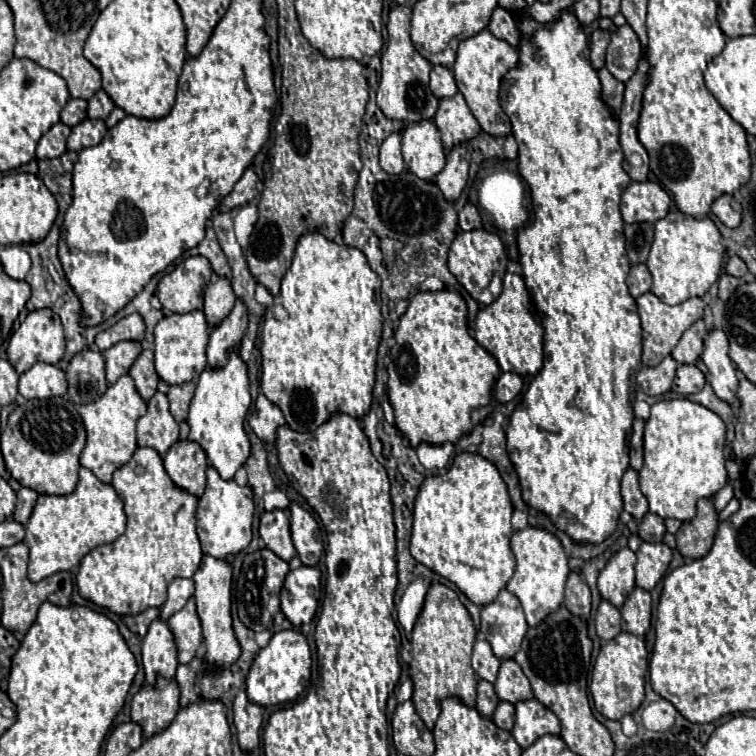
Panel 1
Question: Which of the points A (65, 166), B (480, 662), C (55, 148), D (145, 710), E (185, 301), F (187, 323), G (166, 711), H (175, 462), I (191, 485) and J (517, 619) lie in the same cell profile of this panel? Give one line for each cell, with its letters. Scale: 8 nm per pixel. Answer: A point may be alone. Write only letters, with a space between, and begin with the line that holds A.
A
B
C
D G
E
F
H I
J

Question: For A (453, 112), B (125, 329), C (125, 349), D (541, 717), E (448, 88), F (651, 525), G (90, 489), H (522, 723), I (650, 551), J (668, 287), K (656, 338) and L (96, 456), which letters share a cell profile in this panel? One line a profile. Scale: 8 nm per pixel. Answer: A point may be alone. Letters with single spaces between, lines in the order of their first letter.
A
B
C
D H
E
F
G
I
J
K
L

